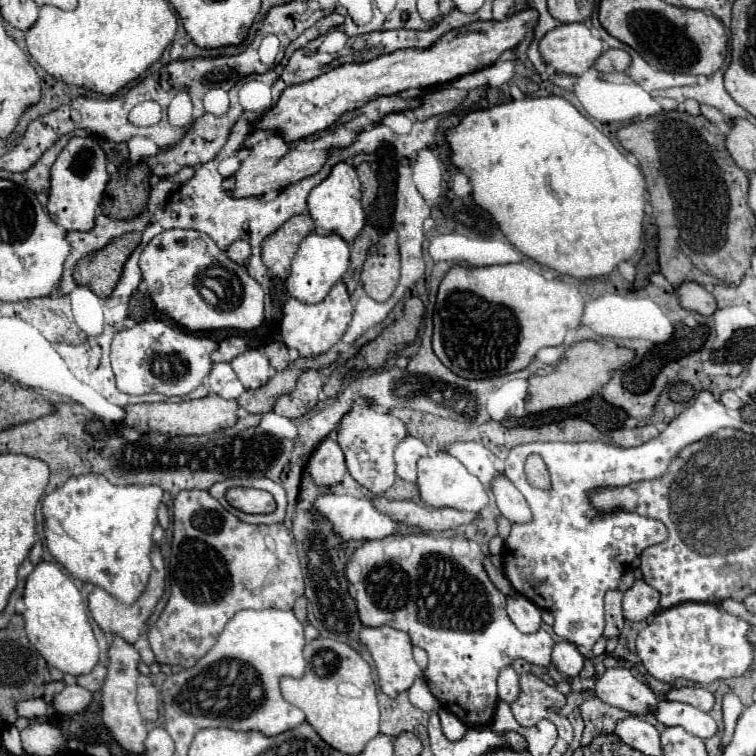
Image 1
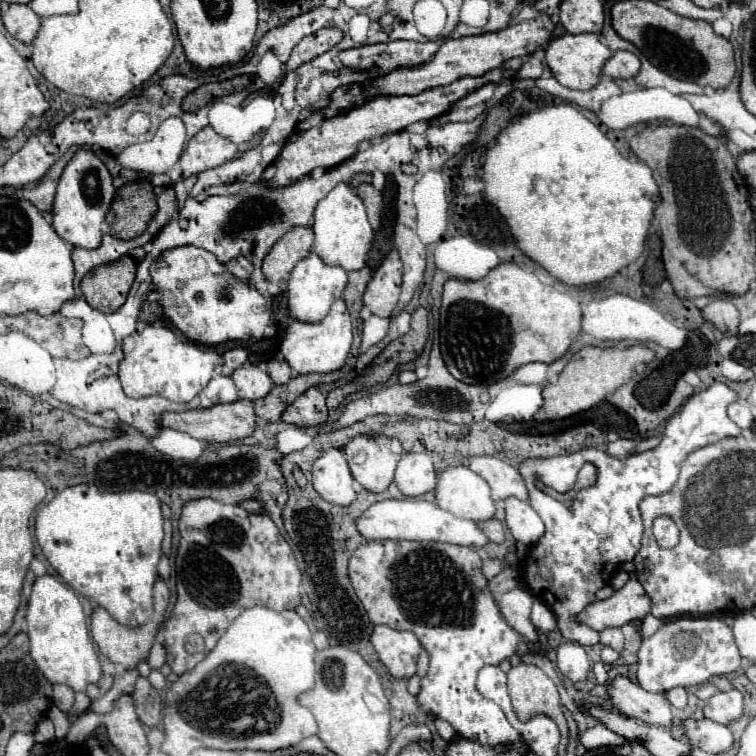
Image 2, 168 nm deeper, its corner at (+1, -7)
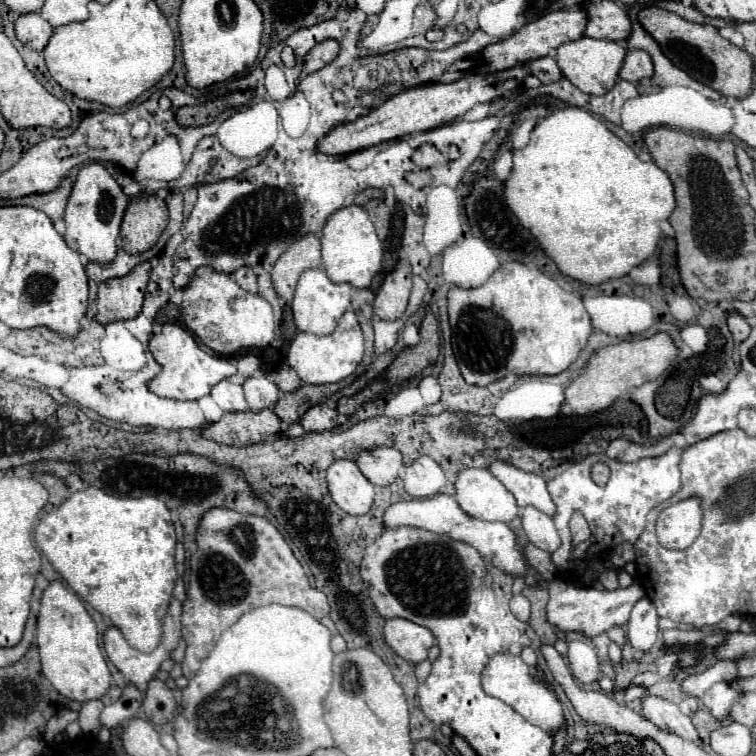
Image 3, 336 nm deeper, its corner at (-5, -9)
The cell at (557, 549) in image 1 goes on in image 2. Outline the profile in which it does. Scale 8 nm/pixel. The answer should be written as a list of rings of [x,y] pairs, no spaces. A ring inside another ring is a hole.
[[[712,384],[708,386],[706,390],[700,390],[696,394],[692,394],[688,398],[688,402],[682,406],[680,412],[676,412],[668,424],[666,424],[666,430],[664,430],[664,436],[662,436],[662,442],[658,444],[658,448],[654,450],[646,450],[642,454],[632,454],[628,458],[612,458],[608,456],[606,452],[598,450],[598,448],[584,448],[584,450],[578,450],[574,454],[568,454],[568,456],[554,456],[554,458],[532,458],[532,460],[524,460],[520,464],[520,474],[524,476],[526,480],[526,486],[530,490],[530,504],[532,508],[538,512],[538,516],[544,520],[546,524],[546,534],[542,536],[542,540],[532,546],[532,554],[526,562],[526,568],[534,568],[530,564],[536,564],[538,568],[538,574],[536,578],[532,574],[526,574],[524,572],[524,580],[528,582],[528,586],[532,588],[532,594],[540,600],[544,600],[556,614],[558,618],[558,630],[562,632],[562,636],[566,640],[572,640],[572,642],[578,642],[582,646],[592,646],[592,644],[598,644],[598,632],[584,626],[584,624],[576,624],[574,616],[578,612],[584,610],[586,604],[590,604],[592,600],[596,600],[596,590],[598,588],[604,588],[610,584],[610,578],[616,570],[616,566],[620,562],[628,562],[636,556],[636,552],[640,550],[640,534],[642,534],[642,518],[640,518],[640,500],[650,496],[650,494],[664,494],[668,492],[676,480],[678,480],[678,472],[680,472],[680,464],[684,462],[684,458],[696,450],[696,448],[702,448],[702,446],[708,446],[712,442],[718,442],[726,436],[738,436],[742,430],[728,418],[726,410],[728,406],[738,400],[738,394],[734,388],[730,388],[728,384]],[[584,462],[594,462],[596,468],[598,468],[598,480],[594,486],[590,488],[584,488],[576,494],[576,500],[572,504],[572,508],[566,508],[564,504],[556,502],[554,498],[546,496],[542,490],[536,488],[536,478],[544,484],[544,486],[550,486],[554,490],[570,490],[576,482],[576,476],[578,476],[578,470],[582,468]],[[536,550],[548,550],[550,554],[550,566],[542,564],[538,558],[536,558]]]

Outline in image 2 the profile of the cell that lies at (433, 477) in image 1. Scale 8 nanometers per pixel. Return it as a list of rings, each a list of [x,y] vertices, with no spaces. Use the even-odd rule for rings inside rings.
[[[452,466],[438,474],[436,504],[456,518],[490,520],[496,506],[490,498],[490,486],[468,466]]]

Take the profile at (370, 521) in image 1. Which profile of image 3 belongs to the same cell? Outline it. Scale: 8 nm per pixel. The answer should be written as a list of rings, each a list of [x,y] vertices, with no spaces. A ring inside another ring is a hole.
[[[436,494],[432,498],[420,498],[420,500],[400,500],[394,502],[386,508],[384,512],[384,526],[386,528],[398,528],[398,526],[414,526],[414,528],[424,528],[434,534],[446,534],[452,540],[466,542],[474,546],[484,558],[488,558],[496,568],[504,572],[514,572],[526,574],[526,584],[534,584],[536,578],[532,574],[532,568],[524,562],[522,552],[516,544],[514,532],[504,524],[504,522],[484,522],[484,520],[474,520],[462,512],[462,508],[456,504],[452,496],[446,494]]]

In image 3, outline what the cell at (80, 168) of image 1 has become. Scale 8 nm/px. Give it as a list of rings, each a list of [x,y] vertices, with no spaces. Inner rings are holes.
[[[90,162],[82,166],[72,186],[72,192],[68,196],[68,204],[64,212],[66,244],[78,254],[84,254],[90,262],[98,262],[98,264],[110,262],[118,250],[116,240],[120,234],[120,222],[122,222],[126,204],[128,204],[128,198],[122,192],[120,184],[112,178],[112,174],[100,162]]]

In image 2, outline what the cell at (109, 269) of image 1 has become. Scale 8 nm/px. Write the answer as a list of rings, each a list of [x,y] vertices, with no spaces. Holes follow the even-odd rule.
[[[134,248],[120,260],[88,272],[80,284],[88,304],[106,314],[116,312],[124,304],[136,276],[136,268],[144,256],[142,248]]]

